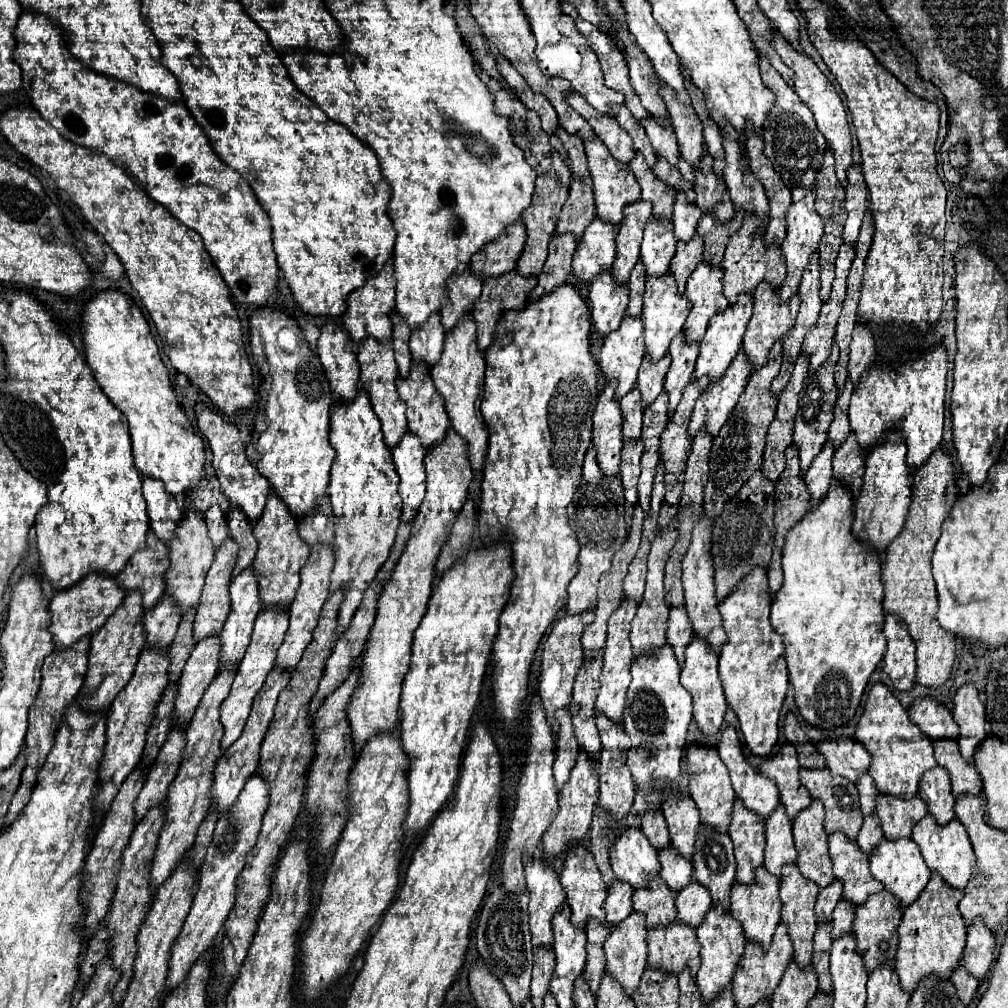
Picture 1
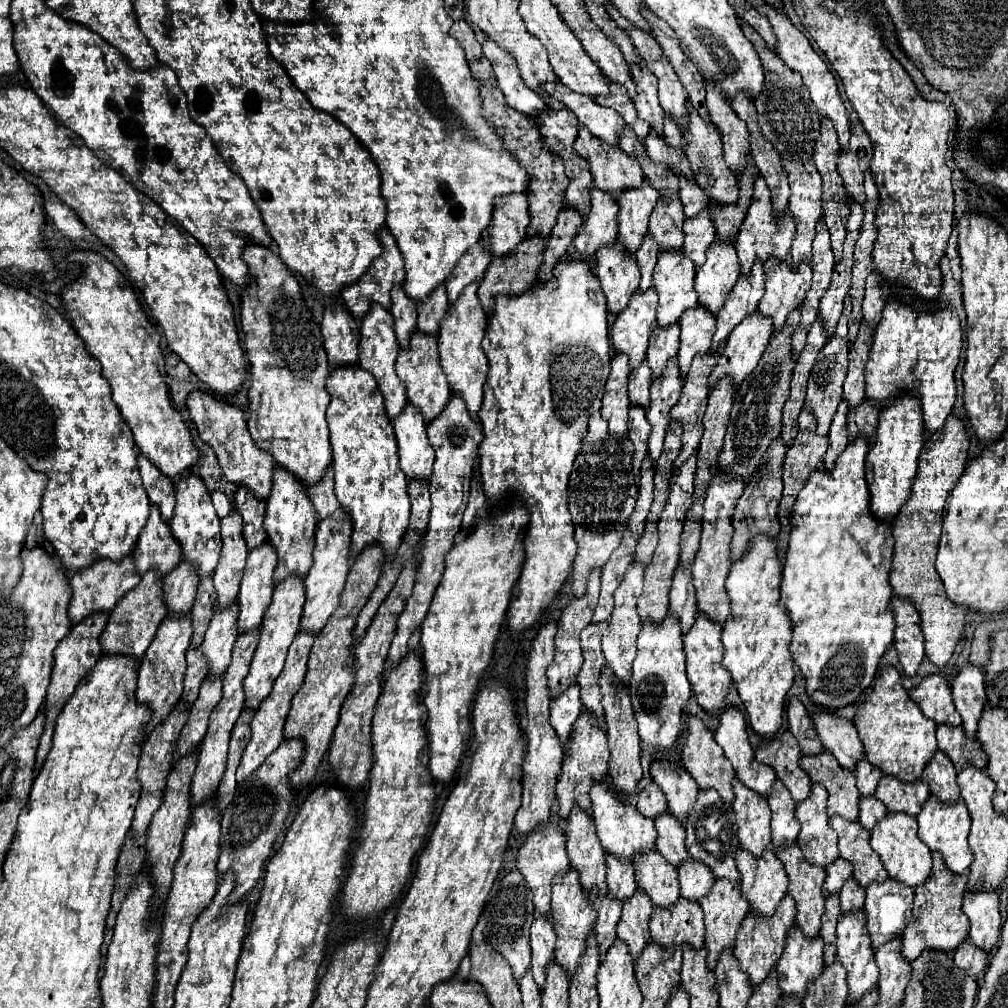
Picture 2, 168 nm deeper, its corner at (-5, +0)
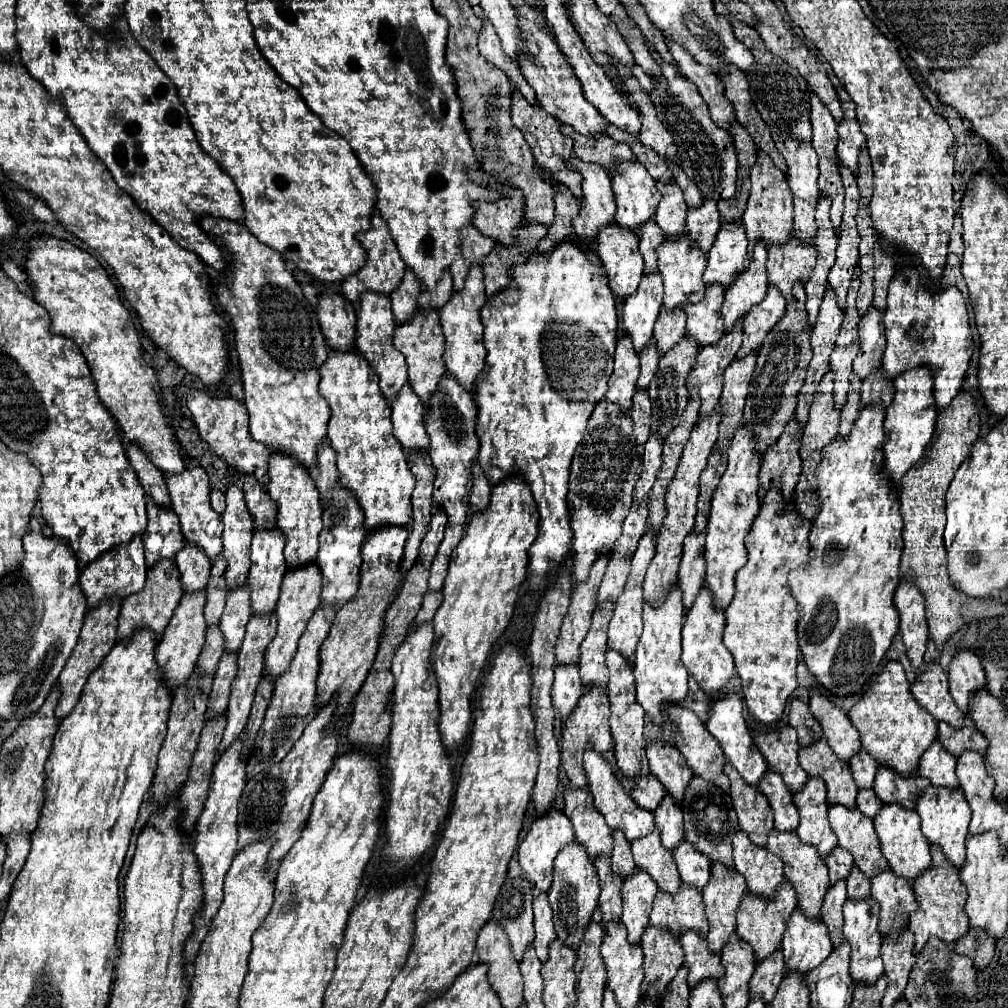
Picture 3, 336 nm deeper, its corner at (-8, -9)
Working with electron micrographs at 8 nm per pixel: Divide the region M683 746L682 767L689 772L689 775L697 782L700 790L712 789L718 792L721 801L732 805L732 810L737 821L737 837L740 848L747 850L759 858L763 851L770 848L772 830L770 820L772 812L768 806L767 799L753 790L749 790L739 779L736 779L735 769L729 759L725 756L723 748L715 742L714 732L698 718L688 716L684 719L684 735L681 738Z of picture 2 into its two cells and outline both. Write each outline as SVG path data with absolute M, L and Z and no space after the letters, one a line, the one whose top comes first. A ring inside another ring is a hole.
M688 716L684 719L684 735L681 738L683 746L682 767L689 772L689 775L697 782L700 790L712 789L718 792L721 801L733 805L735 793L733 791L733 780L736 779L735 769L729 759L725 756L723 748L715 742L714 732L698 718Z
M739 779L733 780L732 787L735 793L732 810L737 821L740 848L759 858L770 848L772 812L767 799L749 790Z

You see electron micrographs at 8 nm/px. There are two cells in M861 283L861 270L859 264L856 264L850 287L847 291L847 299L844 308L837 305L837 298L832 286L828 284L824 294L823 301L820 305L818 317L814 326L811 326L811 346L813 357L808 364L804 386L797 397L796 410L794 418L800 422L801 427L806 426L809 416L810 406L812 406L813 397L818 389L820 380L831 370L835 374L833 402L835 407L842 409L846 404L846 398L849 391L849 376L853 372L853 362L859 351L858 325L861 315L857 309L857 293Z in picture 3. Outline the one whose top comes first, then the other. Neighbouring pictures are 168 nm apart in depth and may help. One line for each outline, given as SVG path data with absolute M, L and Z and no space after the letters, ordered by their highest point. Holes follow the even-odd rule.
M856 264L843 308L842 326L829 359L829 370L835 374L833 402L840 410L846 404L849 376L853 372L853 362L859 351L858 325L861 315L857 309L857 293L860 283L861 270L859 264Z
M828 284L820 305L818 317L814 326L811 326L811 346L813 357L808 364L804 386L797 397L794 418L800 422L801 427L806 426L810 406L818 389L820 380L829 370L829 359L840 326L842 326L844 312L837 305L837 298L832 286Z

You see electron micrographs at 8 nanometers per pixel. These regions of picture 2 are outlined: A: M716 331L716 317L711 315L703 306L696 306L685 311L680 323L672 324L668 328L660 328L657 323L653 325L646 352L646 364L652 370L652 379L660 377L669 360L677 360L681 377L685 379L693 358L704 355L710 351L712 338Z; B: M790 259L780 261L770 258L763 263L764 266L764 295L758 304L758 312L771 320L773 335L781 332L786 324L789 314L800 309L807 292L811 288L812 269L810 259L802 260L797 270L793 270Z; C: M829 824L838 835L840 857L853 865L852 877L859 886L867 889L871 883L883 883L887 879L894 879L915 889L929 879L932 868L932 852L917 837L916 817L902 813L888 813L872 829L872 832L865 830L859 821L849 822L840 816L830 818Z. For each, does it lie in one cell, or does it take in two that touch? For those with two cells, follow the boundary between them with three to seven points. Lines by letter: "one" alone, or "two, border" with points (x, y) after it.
A: two, border (679, 323), (679, 346), (676, 358)
B: one
C: two, border (870, 832), (870, 847), (877, 854), (889, 878)

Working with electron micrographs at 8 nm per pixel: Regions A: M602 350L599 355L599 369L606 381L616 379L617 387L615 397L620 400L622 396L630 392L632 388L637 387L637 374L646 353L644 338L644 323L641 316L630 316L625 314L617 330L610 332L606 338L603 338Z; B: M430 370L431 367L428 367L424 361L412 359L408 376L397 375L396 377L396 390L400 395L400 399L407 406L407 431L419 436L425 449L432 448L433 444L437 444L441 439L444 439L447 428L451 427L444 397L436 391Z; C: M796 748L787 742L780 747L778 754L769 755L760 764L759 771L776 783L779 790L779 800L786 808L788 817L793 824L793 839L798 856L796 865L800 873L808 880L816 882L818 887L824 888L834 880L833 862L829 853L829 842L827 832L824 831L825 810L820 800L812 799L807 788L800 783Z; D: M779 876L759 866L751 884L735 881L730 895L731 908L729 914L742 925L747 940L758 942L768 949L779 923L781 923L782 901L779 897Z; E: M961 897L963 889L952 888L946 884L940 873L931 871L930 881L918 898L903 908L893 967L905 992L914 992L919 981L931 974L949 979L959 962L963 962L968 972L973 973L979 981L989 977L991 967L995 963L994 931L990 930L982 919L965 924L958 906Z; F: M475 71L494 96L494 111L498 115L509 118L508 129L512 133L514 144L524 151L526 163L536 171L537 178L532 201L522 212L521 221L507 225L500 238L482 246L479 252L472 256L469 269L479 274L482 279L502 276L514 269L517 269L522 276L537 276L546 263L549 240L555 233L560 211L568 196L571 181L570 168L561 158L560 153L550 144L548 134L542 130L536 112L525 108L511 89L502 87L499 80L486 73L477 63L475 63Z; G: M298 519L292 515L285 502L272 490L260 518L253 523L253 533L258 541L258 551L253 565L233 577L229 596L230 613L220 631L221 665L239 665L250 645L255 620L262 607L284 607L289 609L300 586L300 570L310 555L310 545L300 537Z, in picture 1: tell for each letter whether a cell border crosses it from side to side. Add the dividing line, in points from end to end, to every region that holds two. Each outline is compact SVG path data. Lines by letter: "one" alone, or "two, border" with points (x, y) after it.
A: one
B: one
C: two, border (812, 799), (802, 809), (792, 821)
D: one
E: two, border (967, 925), (965, 943), (961, 961)
F: two, border (522, 221), (526, 230), (526, 238), (515, 265), (516, 268)
G: two, border (253, 565), (255, 580), (263, 606)

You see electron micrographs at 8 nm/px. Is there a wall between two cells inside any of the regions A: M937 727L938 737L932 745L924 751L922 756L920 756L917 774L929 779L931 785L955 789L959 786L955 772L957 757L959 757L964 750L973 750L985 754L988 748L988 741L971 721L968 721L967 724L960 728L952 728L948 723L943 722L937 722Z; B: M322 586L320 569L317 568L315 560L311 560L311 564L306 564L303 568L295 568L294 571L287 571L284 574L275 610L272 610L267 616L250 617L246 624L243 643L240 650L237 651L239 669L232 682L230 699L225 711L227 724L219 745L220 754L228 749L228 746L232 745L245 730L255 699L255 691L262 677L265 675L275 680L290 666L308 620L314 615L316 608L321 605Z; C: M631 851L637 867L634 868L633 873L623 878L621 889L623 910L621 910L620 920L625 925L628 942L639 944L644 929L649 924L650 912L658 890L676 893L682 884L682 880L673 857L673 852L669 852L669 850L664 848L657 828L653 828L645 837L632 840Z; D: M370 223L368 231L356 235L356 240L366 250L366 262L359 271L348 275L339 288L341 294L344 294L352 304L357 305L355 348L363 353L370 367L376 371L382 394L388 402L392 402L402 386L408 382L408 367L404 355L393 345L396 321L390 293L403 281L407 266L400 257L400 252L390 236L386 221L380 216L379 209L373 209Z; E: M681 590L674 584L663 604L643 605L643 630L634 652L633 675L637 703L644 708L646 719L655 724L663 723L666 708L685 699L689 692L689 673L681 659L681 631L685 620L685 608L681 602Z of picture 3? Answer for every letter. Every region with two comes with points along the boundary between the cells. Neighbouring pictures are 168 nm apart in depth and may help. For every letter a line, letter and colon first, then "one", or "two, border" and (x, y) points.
A: two, border (937, 737), (940, 743), (956, 757)
B: two, border (275, 610), (276, 632), (264, 651), (262, 672), (264, 674)
C: two, border (637, 867), (645, 870), (659, 889)
D: two, border (389, 296), (378, 294), (374, 291), (366, 291), (358, 299), (357, 305)
E: one

